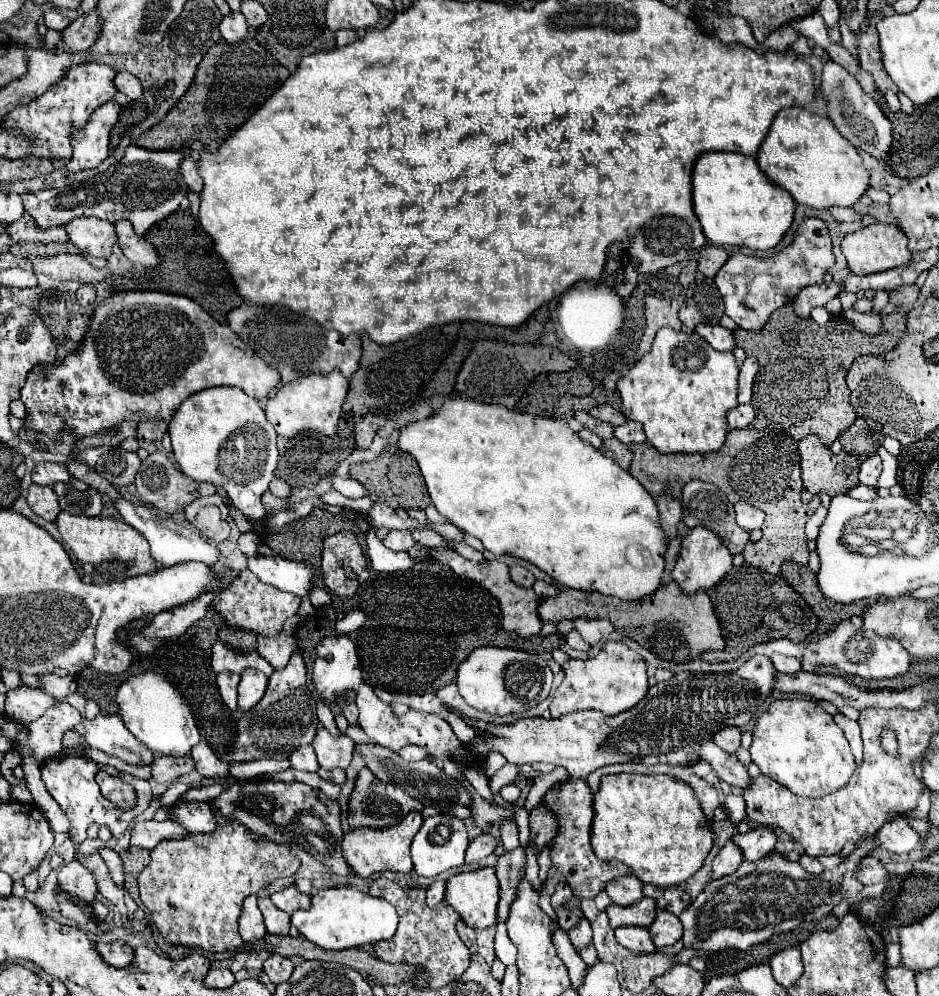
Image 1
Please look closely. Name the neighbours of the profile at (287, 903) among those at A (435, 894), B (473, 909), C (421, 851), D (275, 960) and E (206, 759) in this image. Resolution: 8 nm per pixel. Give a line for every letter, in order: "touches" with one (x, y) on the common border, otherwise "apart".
A: apart
B: apart
C: apart
D: apart
E: apart

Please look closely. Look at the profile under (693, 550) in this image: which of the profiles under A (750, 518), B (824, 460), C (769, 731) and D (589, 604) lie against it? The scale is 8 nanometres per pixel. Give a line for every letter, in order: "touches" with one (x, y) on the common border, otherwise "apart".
A: apart
B: apart
C: apart
D: touches (688, 595)

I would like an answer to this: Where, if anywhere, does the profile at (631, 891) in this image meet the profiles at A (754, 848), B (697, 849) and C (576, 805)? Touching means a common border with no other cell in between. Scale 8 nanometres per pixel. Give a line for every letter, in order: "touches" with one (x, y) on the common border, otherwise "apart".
A: apart
B: touches (637, 878)
C: touches (615, 877)

